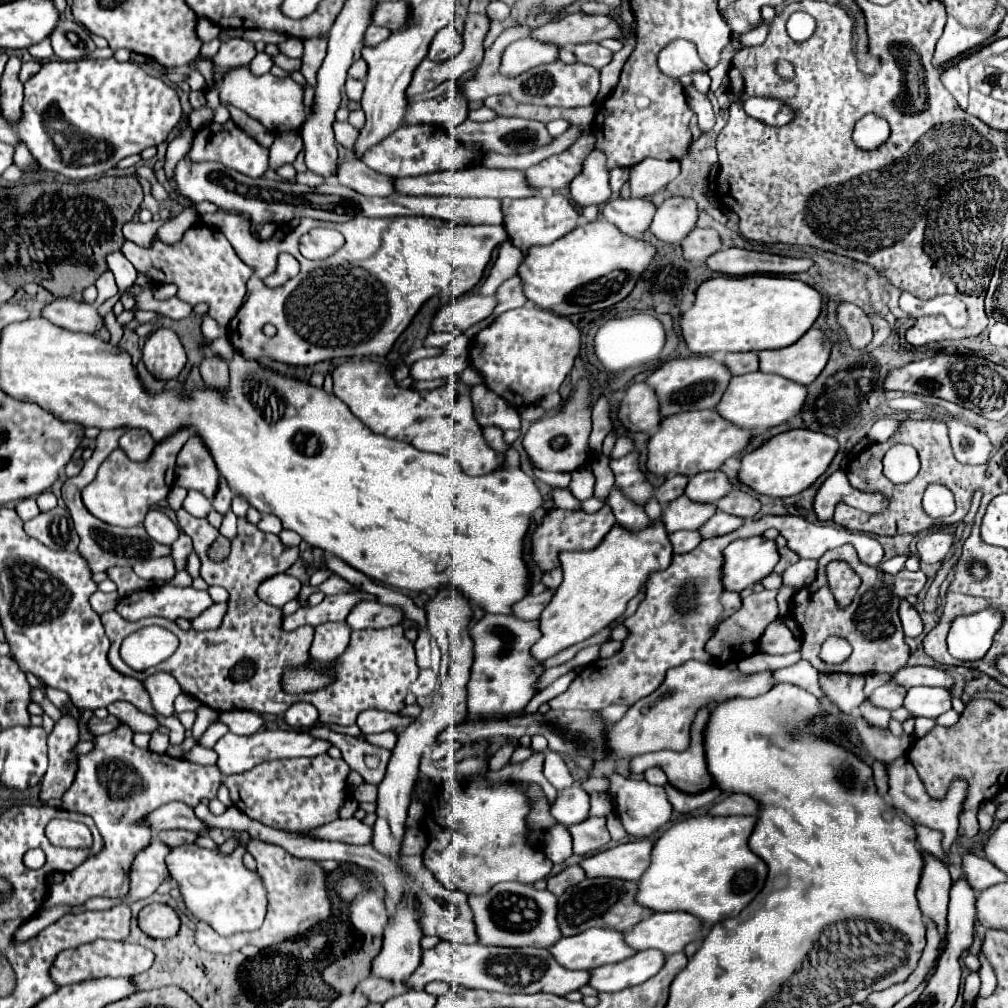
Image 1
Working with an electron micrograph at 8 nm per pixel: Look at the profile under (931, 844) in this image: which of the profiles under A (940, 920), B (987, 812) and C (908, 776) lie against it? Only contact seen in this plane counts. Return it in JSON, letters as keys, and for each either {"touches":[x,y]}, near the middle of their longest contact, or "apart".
{"A":{"touches":[934,857]},"B":"apart","C":{"touches":[936,830]}}

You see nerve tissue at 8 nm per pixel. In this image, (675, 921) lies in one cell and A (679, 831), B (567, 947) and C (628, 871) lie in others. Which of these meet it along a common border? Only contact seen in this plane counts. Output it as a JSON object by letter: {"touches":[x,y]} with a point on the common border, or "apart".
{"A":{"touches":[685,911]},"B":{"touches":[628,943]},"C":"apart"}

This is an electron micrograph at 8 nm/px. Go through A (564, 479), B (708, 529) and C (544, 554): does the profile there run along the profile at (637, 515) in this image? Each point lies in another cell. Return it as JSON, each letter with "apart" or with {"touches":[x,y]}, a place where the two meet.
{"A":"apart","B":"apart","C":{"touches":[612,512]}}

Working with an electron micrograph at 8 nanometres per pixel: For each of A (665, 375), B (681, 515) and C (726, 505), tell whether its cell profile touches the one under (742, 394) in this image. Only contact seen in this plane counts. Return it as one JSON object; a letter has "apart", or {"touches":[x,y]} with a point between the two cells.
{"A":{"touches":[724,392]},"B":"apart","C":"apart"}

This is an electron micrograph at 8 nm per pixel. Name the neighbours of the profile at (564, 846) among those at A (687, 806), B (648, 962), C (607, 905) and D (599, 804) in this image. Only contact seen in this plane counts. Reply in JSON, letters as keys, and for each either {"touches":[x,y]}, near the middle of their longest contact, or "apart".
{"A":"apart","B":"apart","C":"apart","D":"apart"}

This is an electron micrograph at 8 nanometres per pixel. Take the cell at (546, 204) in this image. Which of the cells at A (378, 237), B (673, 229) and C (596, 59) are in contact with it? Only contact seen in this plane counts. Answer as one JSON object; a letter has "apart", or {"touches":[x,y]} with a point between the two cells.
{"A":{"touches":[506,231]},"B":"apart","C":"apart"}

